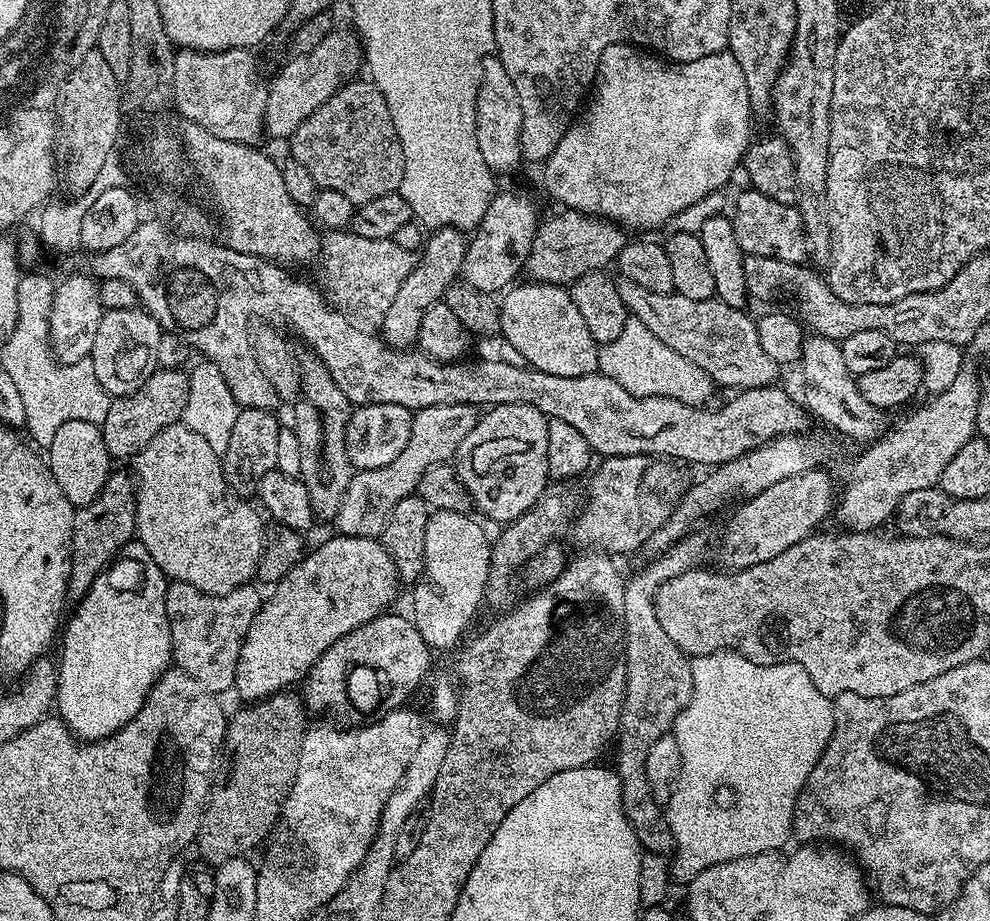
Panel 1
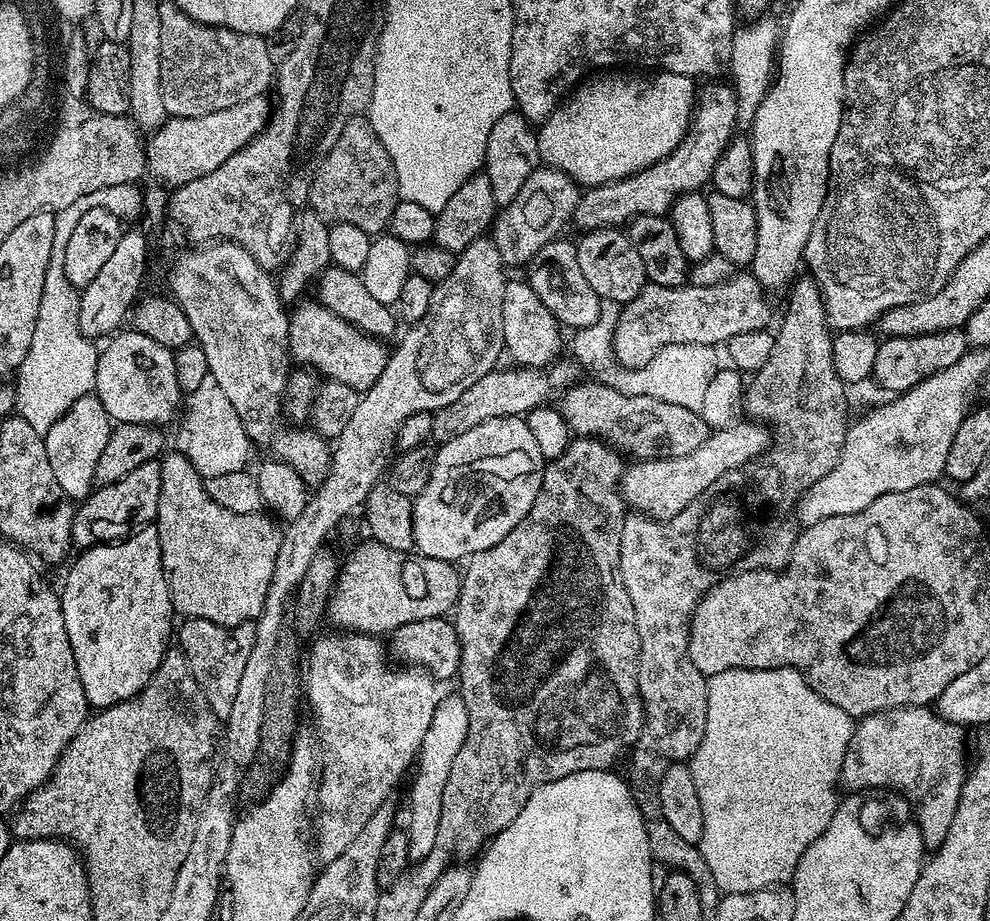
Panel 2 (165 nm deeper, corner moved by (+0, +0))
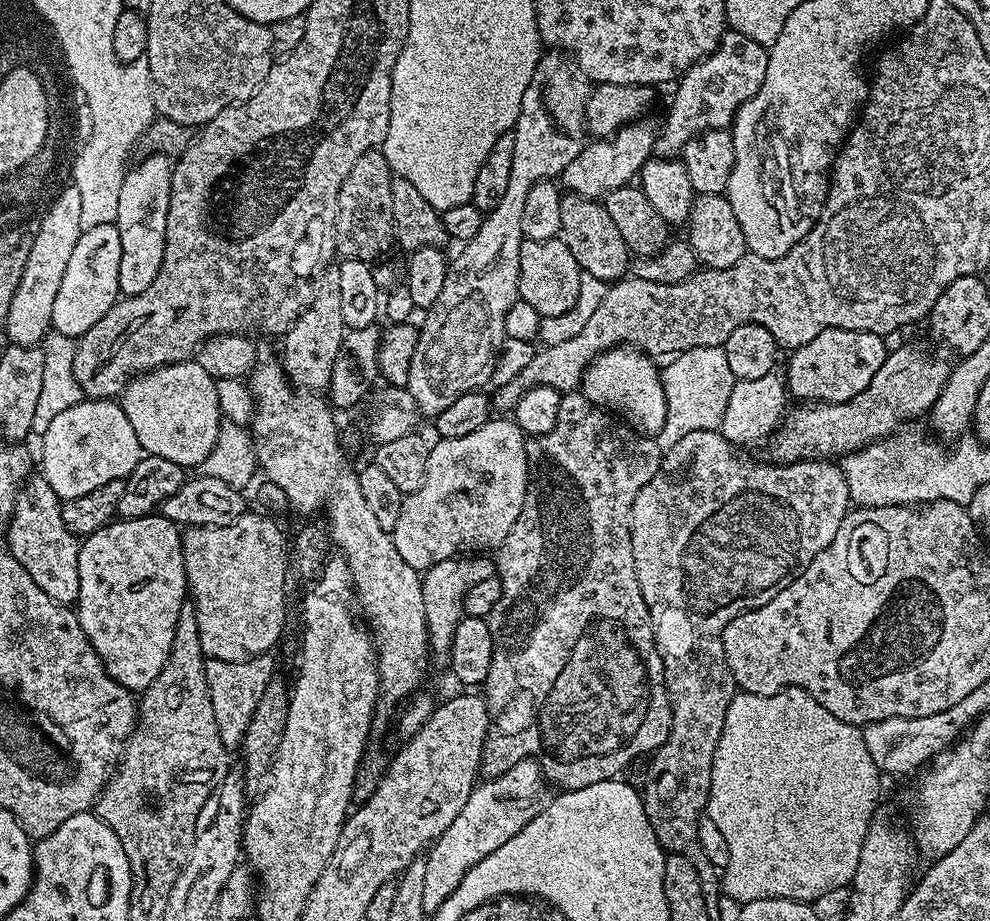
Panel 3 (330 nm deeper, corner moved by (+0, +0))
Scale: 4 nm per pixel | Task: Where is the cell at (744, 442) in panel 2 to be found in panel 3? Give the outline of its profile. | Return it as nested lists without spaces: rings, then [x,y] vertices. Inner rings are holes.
[[[901,346],[889,351],[887,358],[878,369],[878,374],[870,378],[870,386],[862,390],[854,398],[846,402],[834,402],[833,404],[809,403],[807,406],[796,406],[796,408],[785,415],[781,425],[771,437],[771,458],[777,465],[799,464],[801,462],[816,462],[821,458],[843,458],[850,452],[857,452],[859,448],[865,448],[867,444],[874,444],[877,440],[891,437],[893,433],[903,426],[907,420],[915,416],[927,413],[936,405],[936,399],[942,394],[942,390],[948,381],[950,364],[944,360],[932,360],[928,352],[920,348],[907,348]]]

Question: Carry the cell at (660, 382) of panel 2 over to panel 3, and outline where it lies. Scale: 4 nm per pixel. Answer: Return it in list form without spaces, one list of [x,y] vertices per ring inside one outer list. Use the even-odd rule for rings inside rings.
[[[719,347],[686,350],[686,354],[663,365],[660,382],[665,392],[666,416],[664,428],[658,433],[658,443],[665,450],[691,431],[719,429],[726,414],[726,402],[730,402],[730,390],[737,379],[730,374],[724,349]]]

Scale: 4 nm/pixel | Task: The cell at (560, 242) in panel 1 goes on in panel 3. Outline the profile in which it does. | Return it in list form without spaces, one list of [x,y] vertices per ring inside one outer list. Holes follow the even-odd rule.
[[[731,30],[725,31],[720,45],[684,73],[675,85],[676,93],[672,96],[668,117],[664,120],[664,126],[658,130],[655,155],[660,158],[679,157],[686,144],[698,134],[719,128],[727,129],[736,119],[736,111],[750,98],[754,98],[754,94],[758,94],[758,90],[762,86],[762,78],[766,78],[768,53],[769,49],[765,45],[754,42],[752,38],[746,38],[746,34],[738,34]]]

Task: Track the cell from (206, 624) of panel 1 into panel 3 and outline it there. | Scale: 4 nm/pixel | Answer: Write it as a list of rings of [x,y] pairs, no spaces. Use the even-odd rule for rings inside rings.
[[[265,654],[242,662],[205,659],[206,686],[210,690],[210,702],[214,706],[214,722],[218,722],[218,734],[229,750],[239,749],[243,743],[250,718],[254,718],[254,706],[258,706],[267,683],[277,671],[274,657],[275,655]]]

